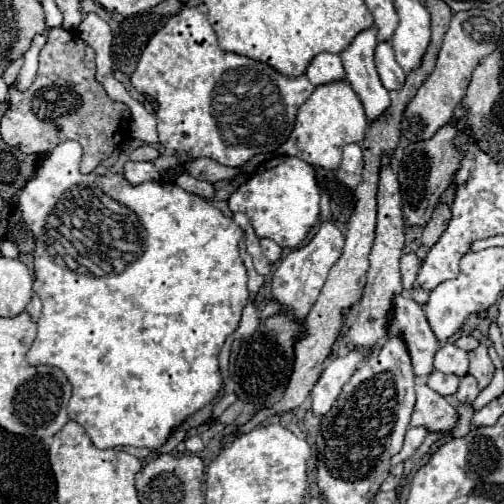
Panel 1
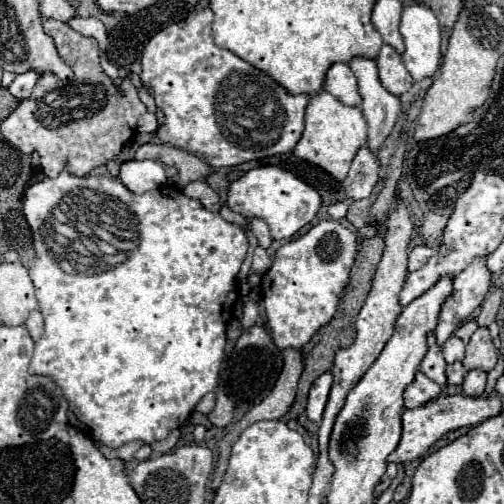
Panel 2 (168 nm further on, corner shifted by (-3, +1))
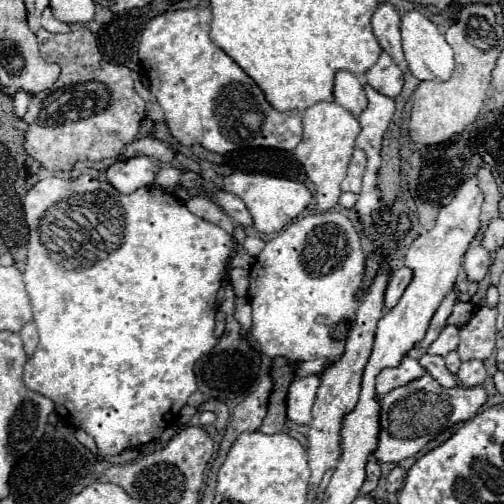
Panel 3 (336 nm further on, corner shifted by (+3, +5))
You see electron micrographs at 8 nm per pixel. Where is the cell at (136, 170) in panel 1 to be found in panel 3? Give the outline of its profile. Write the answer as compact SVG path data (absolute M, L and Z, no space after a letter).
M150 157L122 159L122 161L116 161L106 171L106 181L124 195L134 193L140 187L152 185L154 177L156 177L156 171L154 171L154 163Z

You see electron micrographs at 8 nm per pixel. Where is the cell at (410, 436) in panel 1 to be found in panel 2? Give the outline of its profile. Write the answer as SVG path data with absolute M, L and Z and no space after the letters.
M440 395L438 401L428 403L418 409L406 409L402 415L402 439L396 447L394 453L390 453L388 461L390 463L408 463L426 453L430 445L434 445L444 433L460 427L474 427L490 417L496 417L502 413L502 401L498 395L488 395L488 397L466 397L466 395Z

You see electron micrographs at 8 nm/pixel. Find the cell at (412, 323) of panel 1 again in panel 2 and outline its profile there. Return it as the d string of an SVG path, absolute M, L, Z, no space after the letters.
M434 333L428 335L428 353L424 355L422 363L420 363L420 371L426 373L432 381L436 381L440 387L446 387L446 363L444 363L444 357L442 357L442 349L440 345L436 343L436 337Z

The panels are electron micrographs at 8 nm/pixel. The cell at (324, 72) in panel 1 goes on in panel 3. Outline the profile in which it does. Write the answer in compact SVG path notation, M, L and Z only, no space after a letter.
M348 71L336 73L334 101L338 105L342 105L344 109L348 109L354 117L358 117L368 105L368 99L366 99L366 93L364 93L364 85L358 81L356 75L352 75Z

